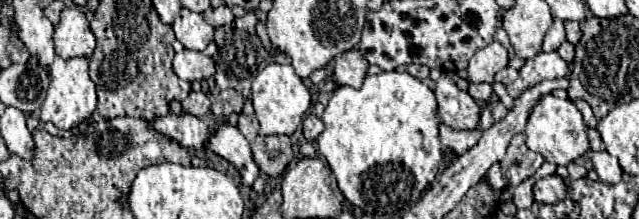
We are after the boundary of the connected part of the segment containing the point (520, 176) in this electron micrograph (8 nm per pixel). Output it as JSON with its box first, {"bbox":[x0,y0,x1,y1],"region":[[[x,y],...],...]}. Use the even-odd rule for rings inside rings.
{"bbox":[501,134,543,186],"region":[[[517,134],[513,136],[507,154],[501,162],[501,172],[503,176],[509,180],[511,186],[521,184],[523,180],[531,178],[535,174],[535,170],[543,164],[543,156],[537,152],[531,152],[525,144],[525,136]]]}

